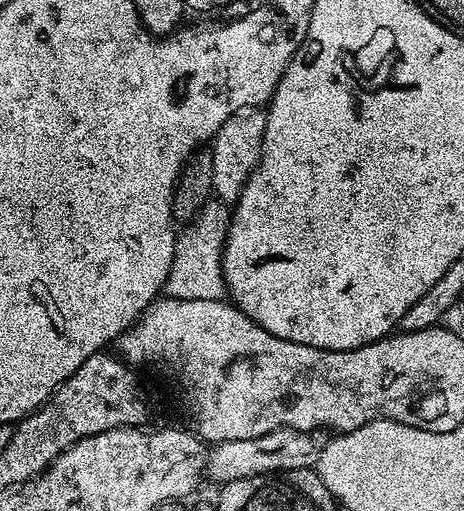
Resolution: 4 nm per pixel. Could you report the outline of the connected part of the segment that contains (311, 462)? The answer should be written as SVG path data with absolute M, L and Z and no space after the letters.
M280 427L266 437L239 439L215 444L206 459L206 471L216 485L238 481L255 475L274 475L278 471L315 468L322 453L326 439L323 434L295 431L289 427Z

